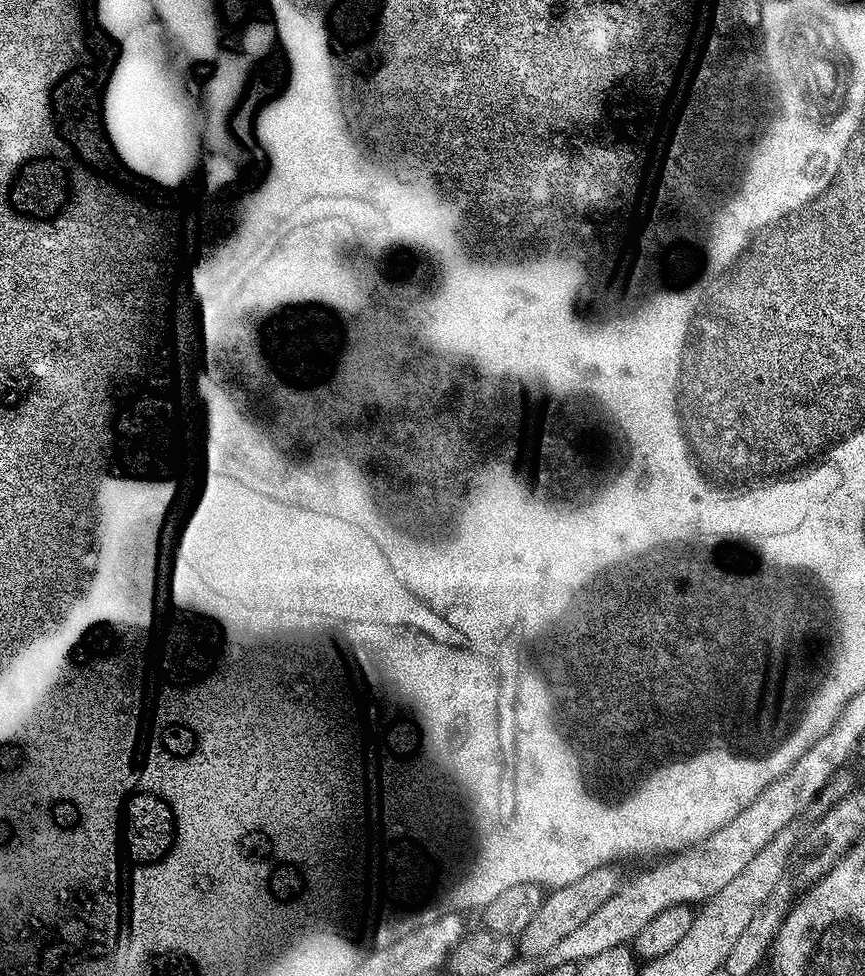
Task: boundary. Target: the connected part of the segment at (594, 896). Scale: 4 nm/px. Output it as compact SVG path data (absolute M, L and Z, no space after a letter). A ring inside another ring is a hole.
M611 867L596 868L578 882L570 882L561 888L553 888L541 899L540 908L530 918L530 926L518 937L518 952L521 957L544 956L557 946L568 934L577 930L607 899L615 894L614 878L617 873Z

